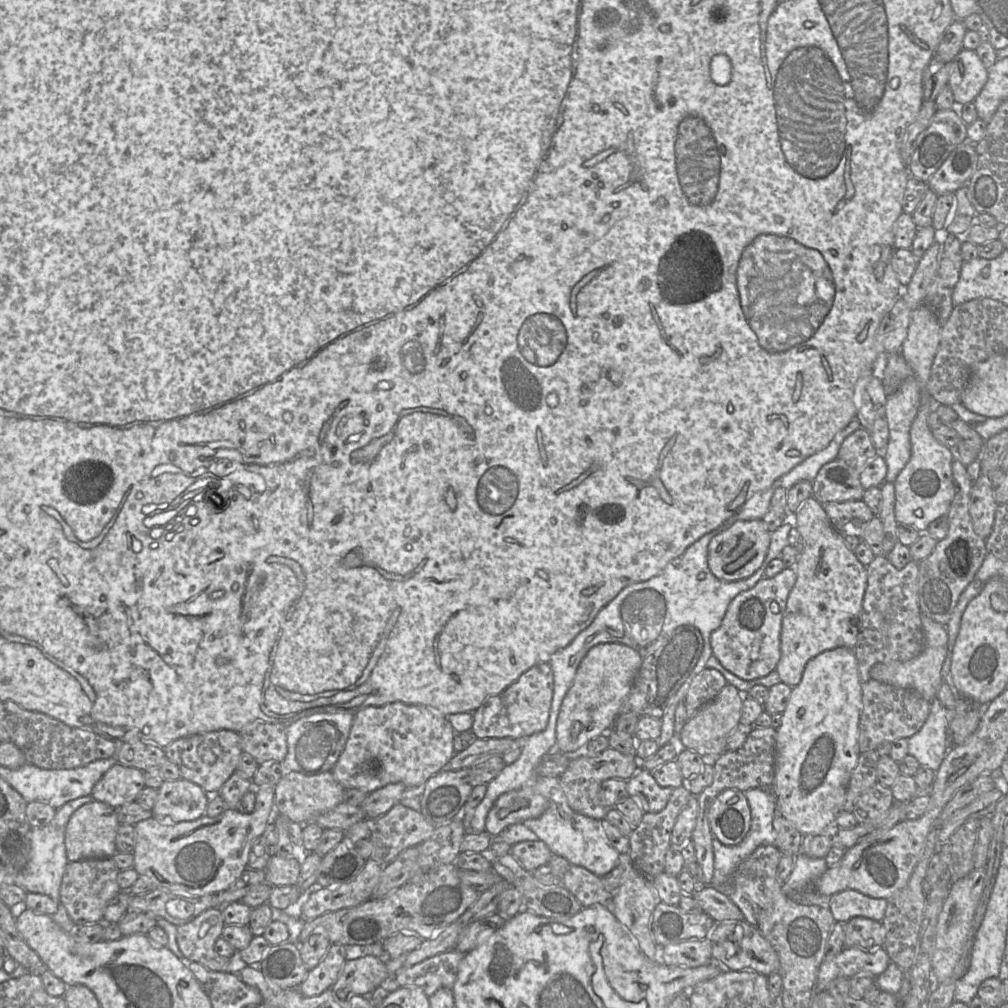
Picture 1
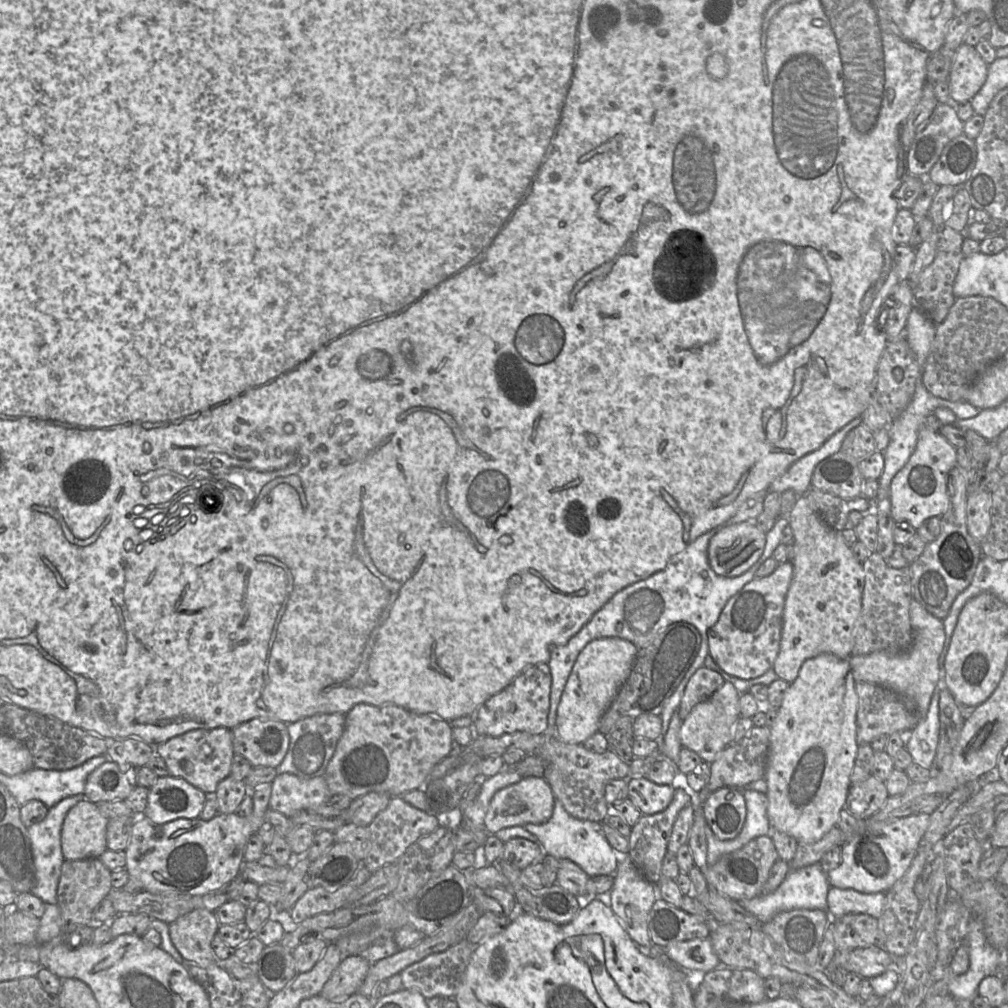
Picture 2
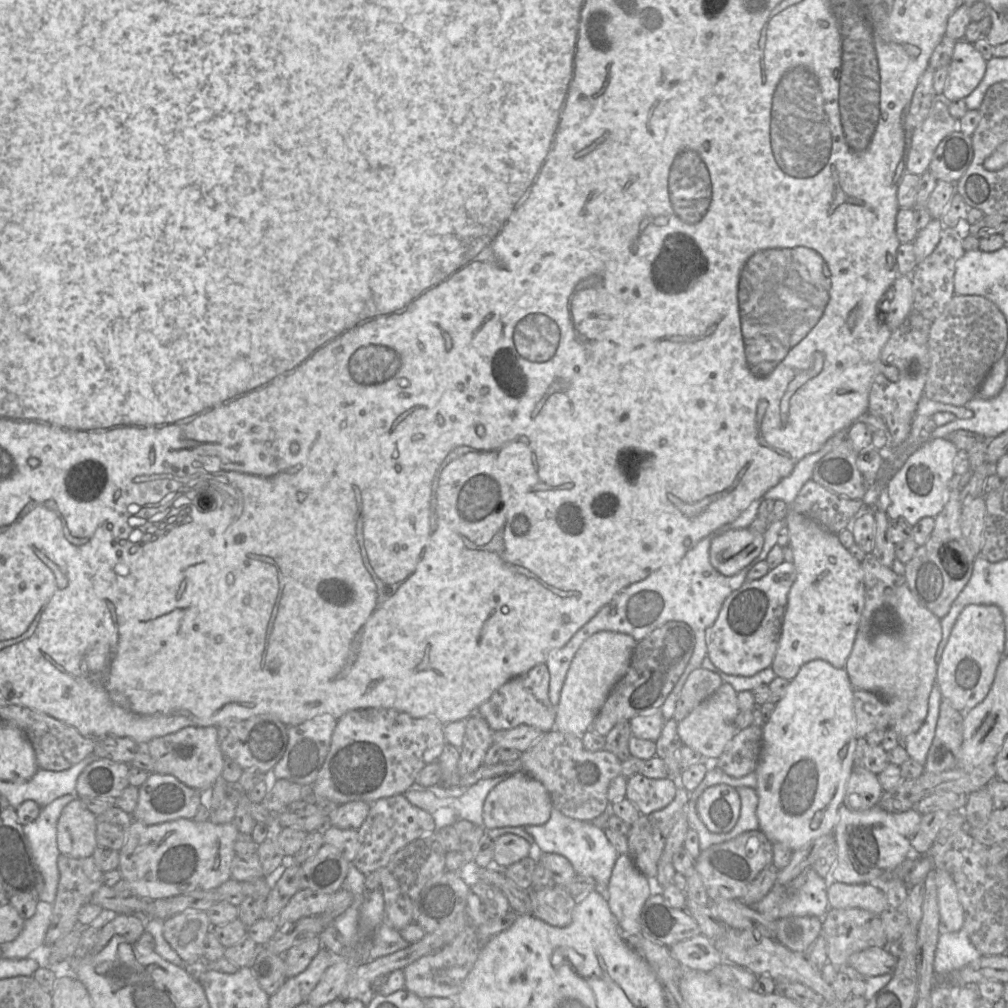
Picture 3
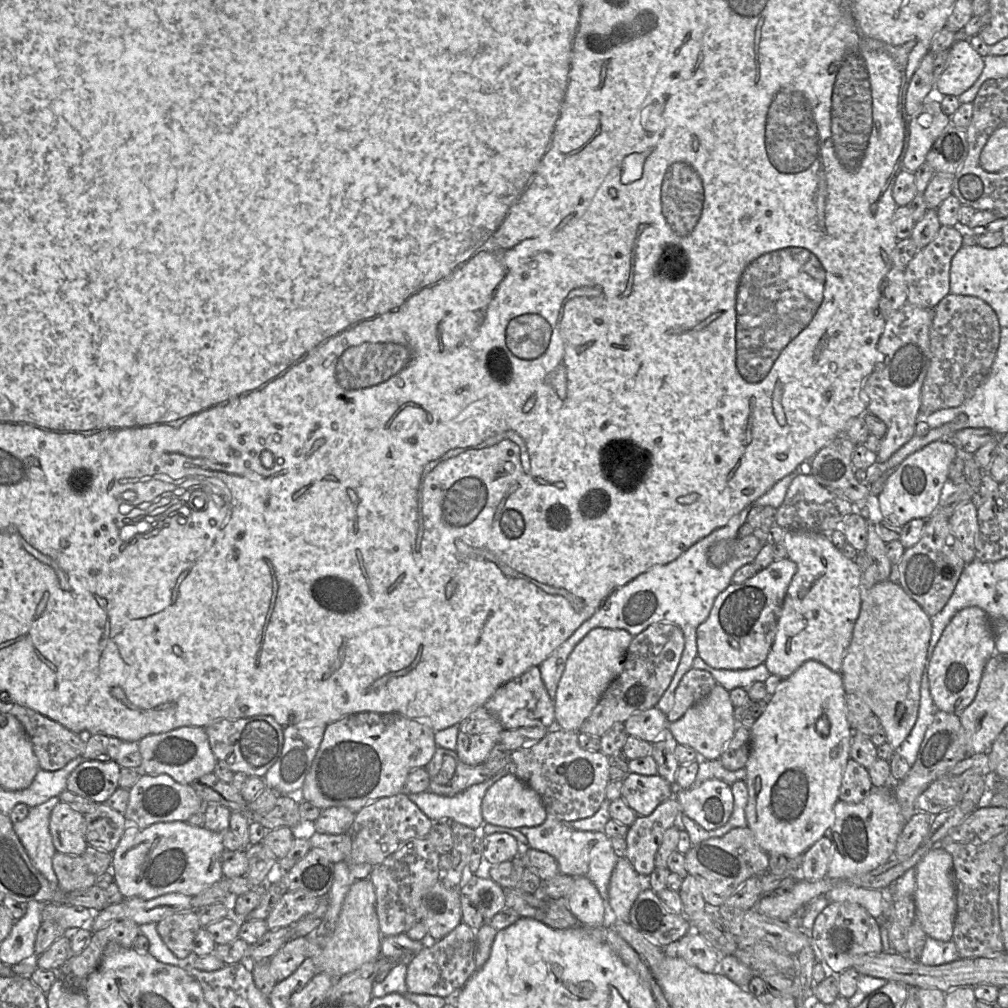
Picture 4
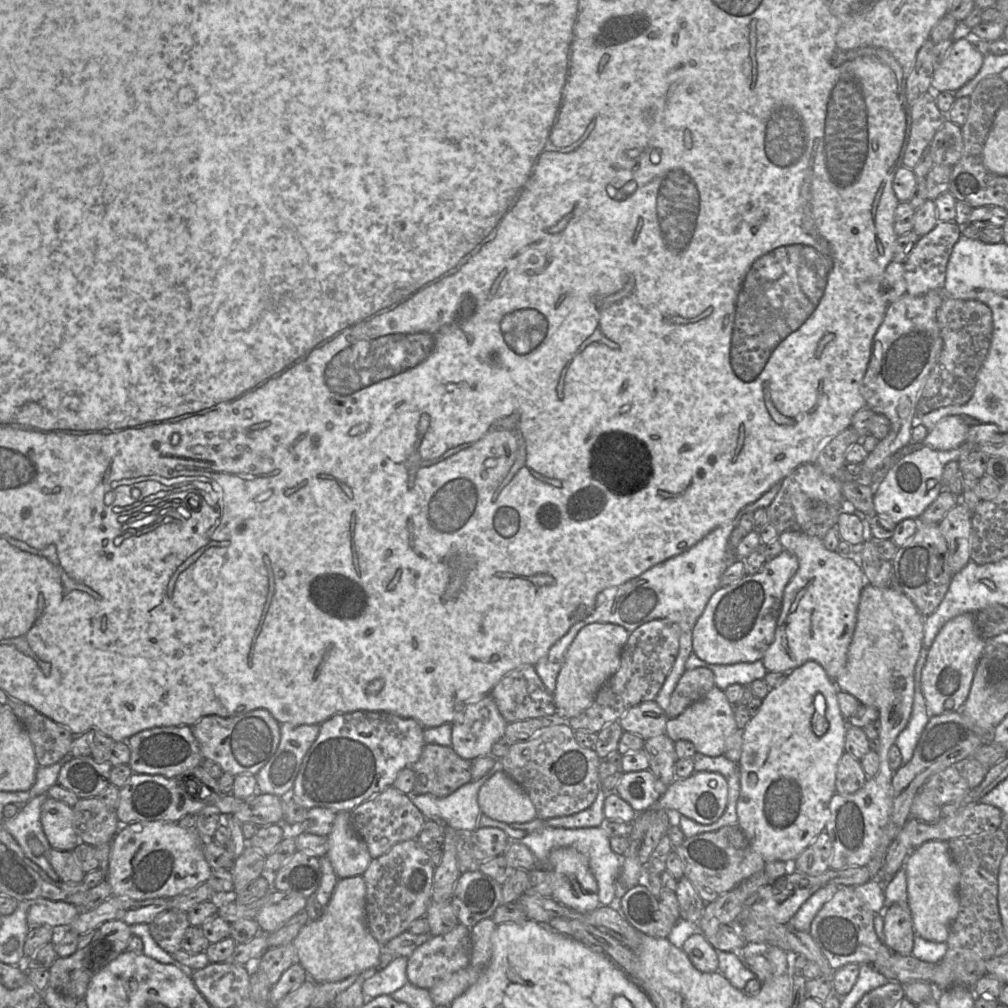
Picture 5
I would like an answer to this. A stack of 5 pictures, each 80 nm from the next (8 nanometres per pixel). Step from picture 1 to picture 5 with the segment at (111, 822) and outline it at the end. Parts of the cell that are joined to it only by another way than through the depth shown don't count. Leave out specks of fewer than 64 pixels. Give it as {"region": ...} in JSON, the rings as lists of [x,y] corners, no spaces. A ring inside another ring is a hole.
{"region":[[[48,797],[41,806],[41,824],[52,848],[72,852],[80,843],[74,830],[73,809]]]}

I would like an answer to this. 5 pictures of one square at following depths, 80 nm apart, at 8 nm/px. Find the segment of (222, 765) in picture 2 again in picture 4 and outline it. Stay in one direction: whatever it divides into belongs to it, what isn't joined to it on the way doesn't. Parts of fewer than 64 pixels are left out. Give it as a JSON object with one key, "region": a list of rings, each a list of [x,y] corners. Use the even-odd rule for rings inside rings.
{"region":[[[181,727],[169,732],[152,734],[138,742],[142,756],[140,771],[147,775],[167,774],[176,782],[191,785],[202,776],[213,773],[217,764],[205,728]]]}

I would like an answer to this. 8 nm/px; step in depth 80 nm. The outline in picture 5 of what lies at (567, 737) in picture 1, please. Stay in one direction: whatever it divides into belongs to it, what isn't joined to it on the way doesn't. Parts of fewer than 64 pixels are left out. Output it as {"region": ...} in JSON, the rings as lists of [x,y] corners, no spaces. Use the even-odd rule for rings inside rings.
{"region":[[[591,623],[582,628],[568,648],[556,681],[553,699],[561,721],[579,715],[594,701],[599,689],[616,673],[630,633],[614,623]]]}

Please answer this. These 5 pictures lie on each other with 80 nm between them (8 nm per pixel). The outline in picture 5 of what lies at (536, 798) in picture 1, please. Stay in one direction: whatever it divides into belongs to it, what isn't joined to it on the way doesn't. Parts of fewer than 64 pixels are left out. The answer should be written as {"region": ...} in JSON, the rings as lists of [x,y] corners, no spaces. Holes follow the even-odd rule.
{"region":[[[503,771],[494,773],[482,785],[478,805],[481,813],[506,824],[536,818],[536,809],[527,793]]]}

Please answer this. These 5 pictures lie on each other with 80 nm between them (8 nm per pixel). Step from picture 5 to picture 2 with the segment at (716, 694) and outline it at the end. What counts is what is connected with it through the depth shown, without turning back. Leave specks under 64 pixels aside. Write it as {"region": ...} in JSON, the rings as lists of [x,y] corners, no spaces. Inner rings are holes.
{"region":[[[725,681],[710,698],[698,703],[682,720],[680,727],[682,746],[695,752],[704,762],[715,761],[733,741],[733,729],[740,717],[740,695],[731,682]]]}

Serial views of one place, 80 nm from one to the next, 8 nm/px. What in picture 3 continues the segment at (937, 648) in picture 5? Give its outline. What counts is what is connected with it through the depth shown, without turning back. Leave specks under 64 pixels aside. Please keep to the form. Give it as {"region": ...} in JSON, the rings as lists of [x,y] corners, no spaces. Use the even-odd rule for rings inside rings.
{"region":[[[970,604],[964,607],[937,664],[936,683],[942,698],[962,713],[978,705],[991,688],[998,664],[1004,656],[1004,645],[1004,617],[998,606]]]}

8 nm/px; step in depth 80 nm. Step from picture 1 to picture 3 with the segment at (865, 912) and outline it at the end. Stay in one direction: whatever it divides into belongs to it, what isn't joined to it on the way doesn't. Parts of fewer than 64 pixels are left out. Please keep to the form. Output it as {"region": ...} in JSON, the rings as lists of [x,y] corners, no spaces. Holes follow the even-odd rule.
{"region":[[[829,881],[830,909],[858,908],[880,916],[887,904],[884,890],[870,884],[845,884]]]}

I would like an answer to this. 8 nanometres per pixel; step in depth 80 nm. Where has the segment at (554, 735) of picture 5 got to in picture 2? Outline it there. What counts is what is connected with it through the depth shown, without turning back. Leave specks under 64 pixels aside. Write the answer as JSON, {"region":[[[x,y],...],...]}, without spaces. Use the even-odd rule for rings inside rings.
{"region":[[[557,736],[542,739],[533,753],[544,761],[543,778],[548,782],[555,799],[558,799],[565,810],[574,818],[601,823],[610,812],[604,796],[605,784],[611,779],[628,779],[630,776],[629,763],[624,762],[611,749],[595,753],[584,748],[583,744],[570,744],[561,741]]]}

